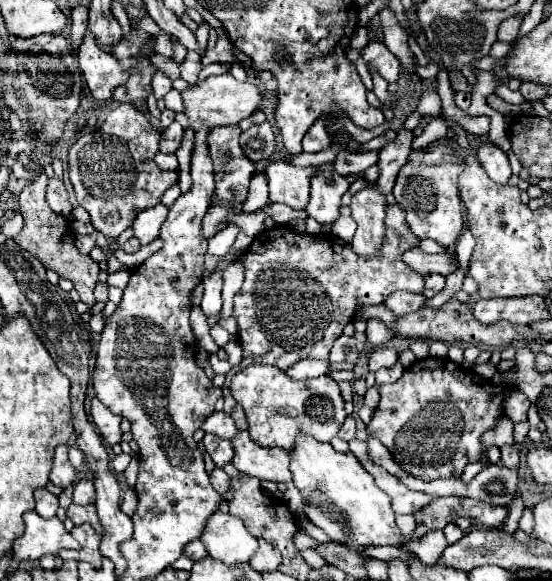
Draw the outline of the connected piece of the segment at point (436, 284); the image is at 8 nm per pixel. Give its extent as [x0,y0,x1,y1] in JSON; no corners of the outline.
[426,273,446,291]

